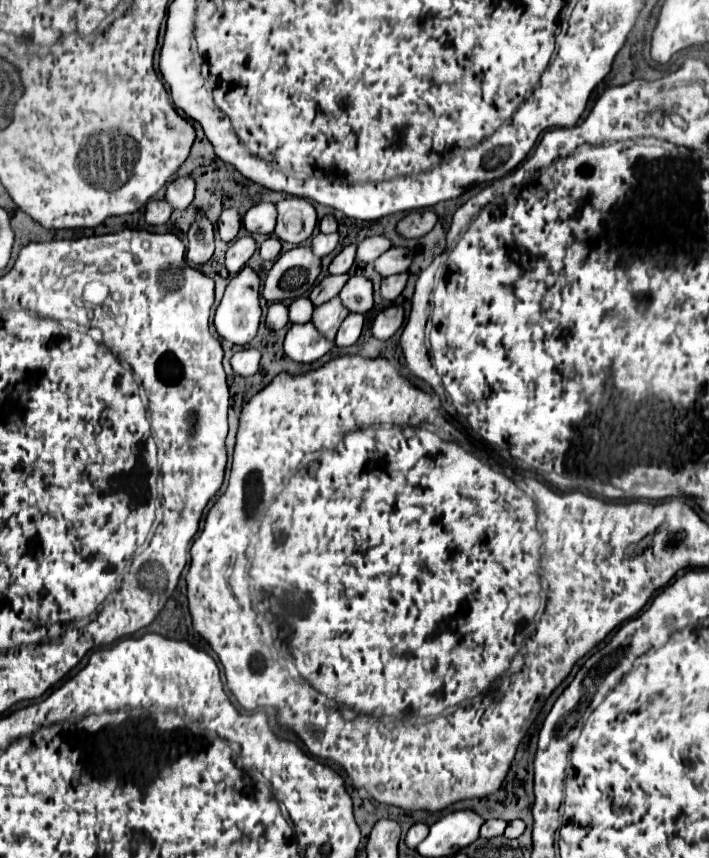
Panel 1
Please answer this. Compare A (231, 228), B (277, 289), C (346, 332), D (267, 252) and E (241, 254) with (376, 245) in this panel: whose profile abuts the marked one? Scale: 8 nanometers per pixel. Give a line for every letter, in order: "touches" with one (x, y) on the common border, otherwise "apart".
A: apart
B: apart
C: apart
D: apart
E: apart

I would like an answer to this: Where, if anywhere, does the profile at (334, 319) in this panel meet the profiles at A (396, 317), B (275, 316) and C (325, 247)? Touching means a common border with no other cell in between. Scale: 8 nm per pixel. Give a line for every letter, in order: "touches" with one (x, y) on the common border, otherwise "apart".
A: apart
B: apart
C: apart

